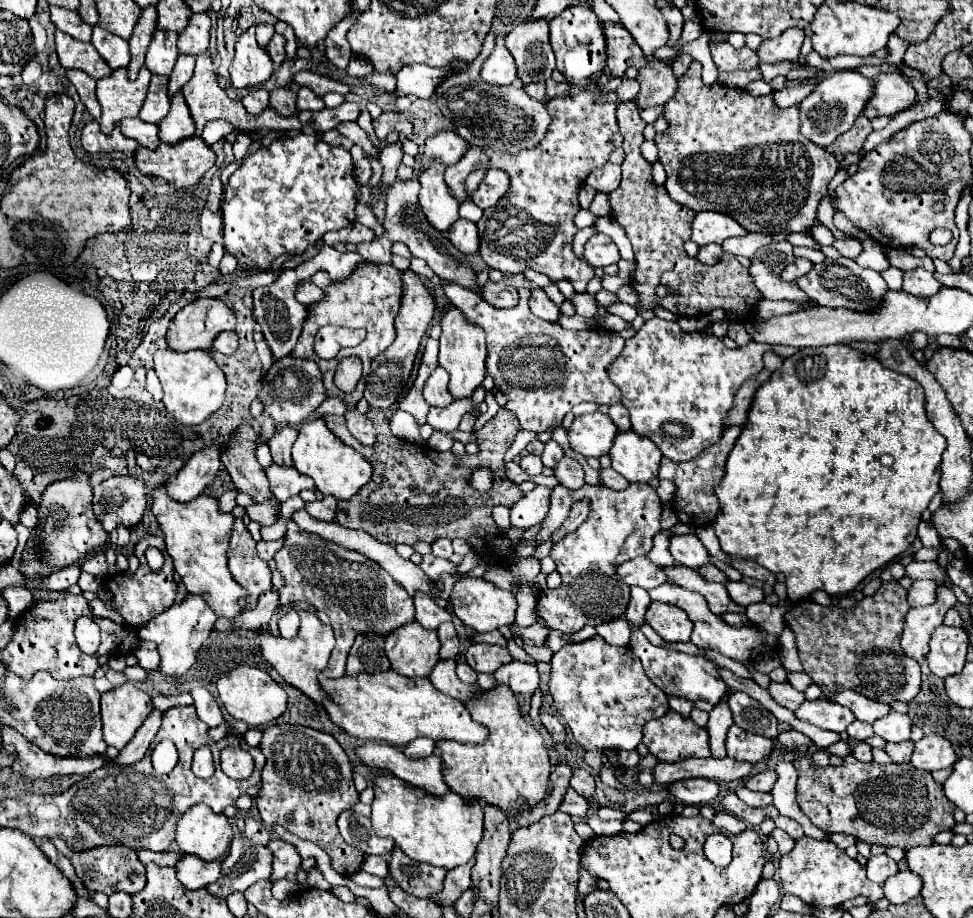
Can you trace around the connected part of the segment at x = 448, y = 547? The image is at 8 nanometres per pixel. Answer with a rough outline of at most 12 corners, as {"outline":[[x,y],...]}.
{"outline":[[446,538],[432,544],[432,554],[450,560],[452,544]]}

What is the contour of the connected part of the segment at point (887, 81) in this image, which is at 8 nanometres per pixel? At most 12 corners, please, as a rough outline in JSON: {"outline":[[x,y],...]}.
{"outline":[[886,72],[862,112],[868,120],[894,116],[914,104],[916,90]]}

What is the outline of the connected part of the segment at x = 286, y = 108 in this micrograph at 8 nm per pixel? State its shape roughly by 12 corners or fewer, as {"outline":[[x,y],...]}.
{"outline":[[270,92],[270,108],[280,116],[296,116],[296,92]]}

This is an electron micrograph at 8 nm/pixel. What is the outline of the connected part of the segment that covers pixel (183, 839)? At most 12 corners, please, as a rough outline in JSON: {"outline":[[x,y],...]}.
{"outline":[[206,804],[188,808],[176,828],[182,852],[224,860],[232,826]]}

